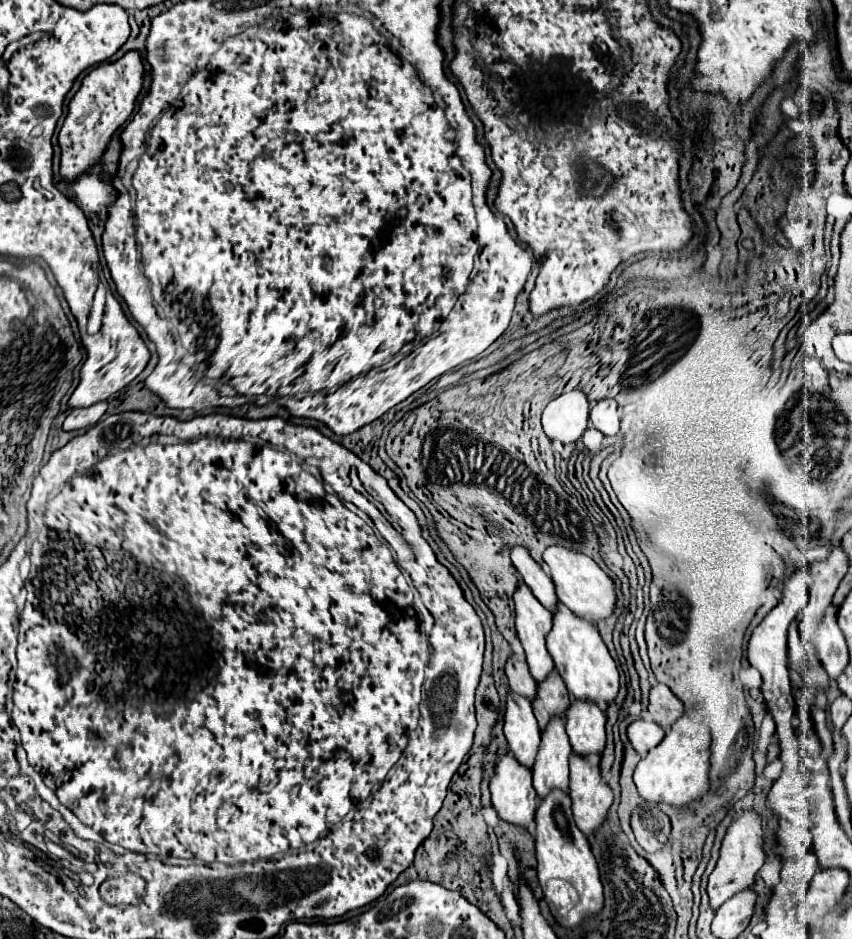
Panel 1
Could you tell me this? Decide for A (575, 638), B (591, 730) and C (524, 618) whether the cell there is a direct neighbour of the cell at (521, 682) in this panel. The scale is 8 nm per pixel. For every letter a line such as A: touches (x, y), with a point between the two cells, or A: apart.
A: apart
B: apart
C: touches (529, 670)

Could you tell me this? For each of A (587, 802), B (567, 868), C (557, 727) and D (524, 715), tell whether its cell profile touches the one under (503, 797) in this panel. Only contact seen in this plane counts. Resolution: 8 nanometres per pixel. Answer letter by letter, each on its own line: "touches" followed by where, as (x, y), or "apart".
A: apart
B: touches (534, 812)
C: touches (532, 784)
D: touches (518, 760)

